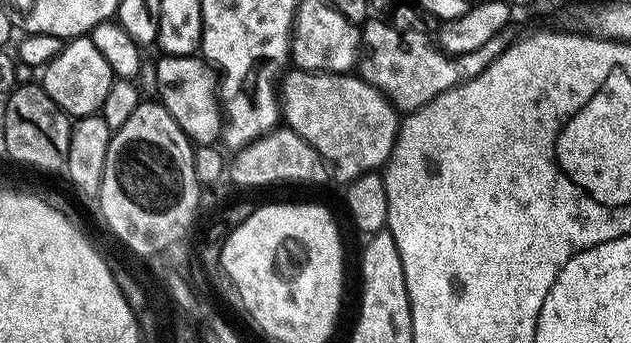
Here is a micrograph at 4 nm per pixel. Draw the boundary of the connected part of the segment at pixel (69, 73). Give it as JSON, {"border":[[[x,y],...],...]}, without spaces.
{"border":[[[89,37],[68,40],[61,51],[44,65],[43,73],[45,73],[45,80],[43,80],[45,91],[69,117],[100,112],[103,101],[107,97],[107,89],[111,89],[115,78],[107,61],[103,61],[103,53],[95,49],[93,40]]]}

